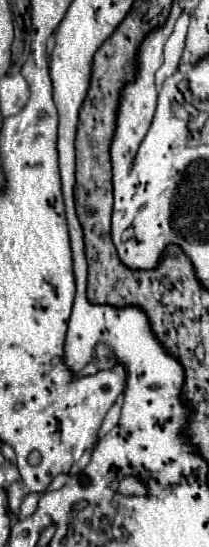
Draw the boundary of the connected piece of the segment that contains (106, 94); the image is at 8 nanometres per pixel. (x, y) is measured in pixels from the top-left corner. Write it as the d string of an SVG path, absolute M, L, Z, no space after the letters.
M133 17L133 21L121 21L115 33L99 47L93 59L93 75L89 93L83 101L77 127L77 187L75 187L75 209L85 233L85 253L89 263L87 299L93 301L93 289L97 289L97 253L117 253L111 241L111 211L113 211L113 187L111 187L111 163L109 145L115 129L115 115L121 87L135 75L135 55L139 43L153 29L147 17Z

